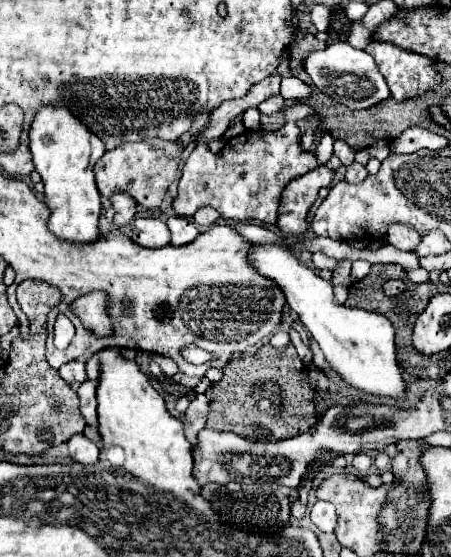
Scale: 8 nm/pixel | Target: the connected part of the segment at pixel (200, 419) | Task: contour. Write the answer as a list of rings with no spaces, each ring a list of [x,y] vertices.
[[[196,395],[196,399],[190,403],[188,411],[186,411],[186,419],[192,423],[192,425],[186,425],[184,431],[186,431],[186,437],[188,441],[192,443],[192,449],[198,445],[198,431],[206,425],[206,415],[208,415],[208,397],[206,395]]]

